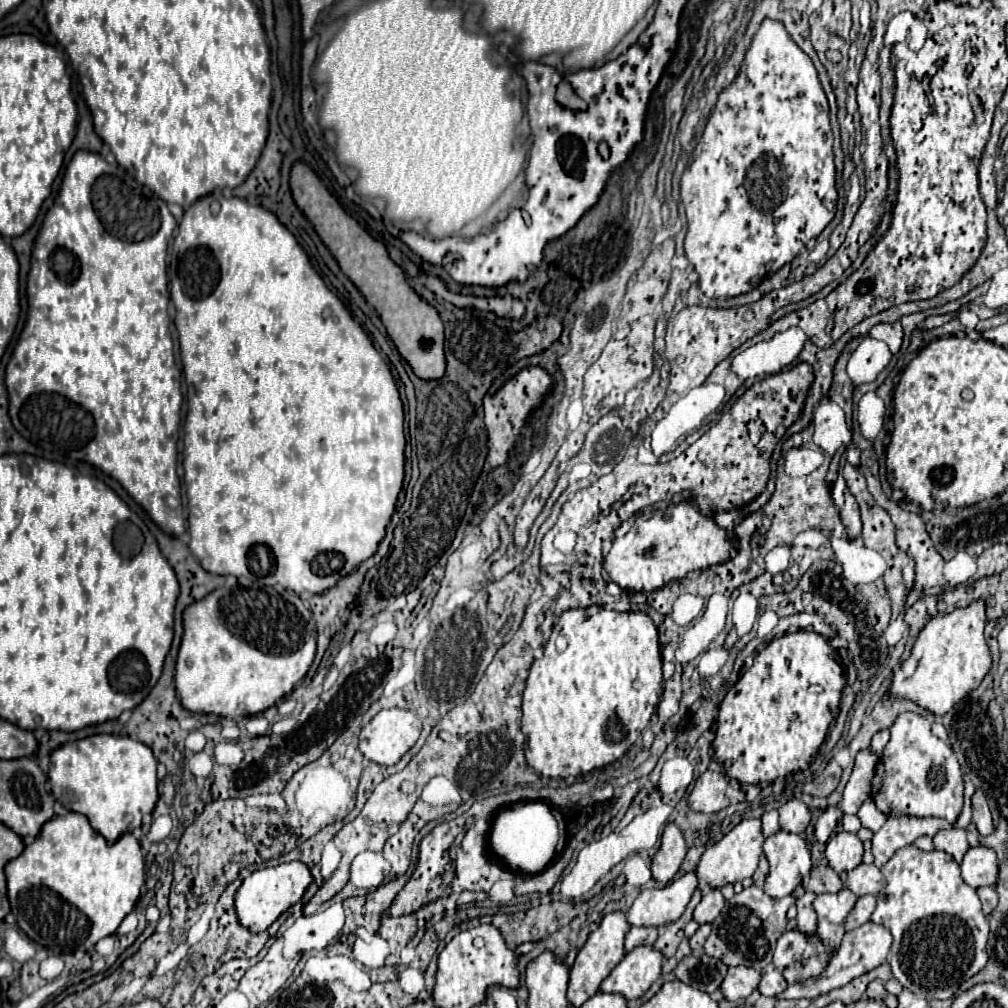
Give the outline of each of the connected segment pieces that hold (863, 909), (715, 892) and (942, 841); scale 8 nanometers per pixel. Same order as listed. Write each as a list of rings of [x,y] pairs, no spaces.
[[[865,895],[865,897],[859,897],[855,907],[851,909],[851,913],[847,915],[845,919],[845,929],[851,931],[851,929],[857,929],[861,927],[863,923],[867,923],[871,919],[871,913],[875,909],[875,895]]]
[[[709,889],[709,891],[703,895],[703,899],[699,901],[699,905],[695,907],[693,919],[695,919],[697,923],[711,923],[711,921],[721,913],[723,905],[725,905],[725,899],[723,899],[721,891],[719,891],[719,889]]]
[[[957,827],[935,833],[933,845],[935,845],[935,849],[941,849],[941,851],[953,855],[957,863],[961,863],[963,855],[969,849],[969,843],[967,843],[967,837],[965,837],[965,829],[957,829]]]

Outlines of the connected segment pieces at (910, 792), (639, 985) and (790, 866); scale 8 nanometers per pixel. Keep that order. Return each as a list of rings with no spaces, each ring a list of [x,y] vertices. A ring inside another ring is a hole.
[[[901,713],[891,725],[891,739],[883,747],[871,783],[871,799],[887,815],[943,817],[955,823],[963,809],[963,773],[951,747],[931,733],[931,723],[919,713]]]
[[[639,945],[625,953],[623,961],[601,983],[603,993],[621,993],[629,1001],[639,999],[661,975],[663,953],[651,945]]]
[[[779,829],[765,839],[765,855],[771,871],[763,885],[771,897],[785,897],[801,883],[803,875],[811,871],[811,841],[803,835]]]

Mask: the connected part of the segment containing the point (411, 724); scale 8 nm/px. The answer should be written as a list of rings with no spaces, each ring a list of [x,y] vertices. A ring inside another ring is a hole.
[[[385,709],[379,711],[359,733],[359,751],[373,763],[395,765],[419,739],[421,719],[409,709]]]

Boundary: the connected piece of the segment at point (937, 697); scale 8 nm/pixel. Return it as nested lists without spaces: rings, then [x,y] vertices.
[[[977,599],[963,609],[955,609],[953,613],[933,617],[919,633],[911,657],[893,673],[889,687],[891,697],[905,697],[935,715],[945,715],[961,697],[965,697],[965,693],[969,693],[969,689],[977,689],[991,669],[991,653],[983,635],[985,623],[983,599]]]

